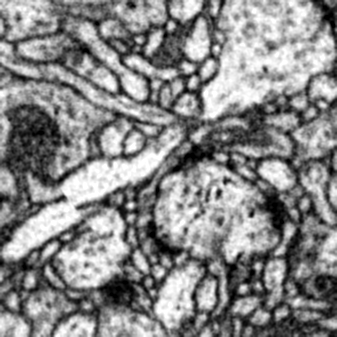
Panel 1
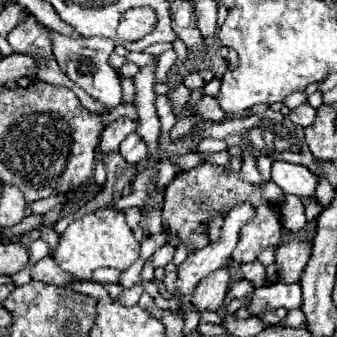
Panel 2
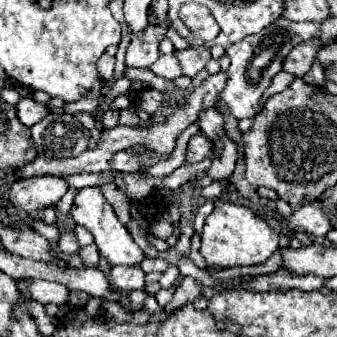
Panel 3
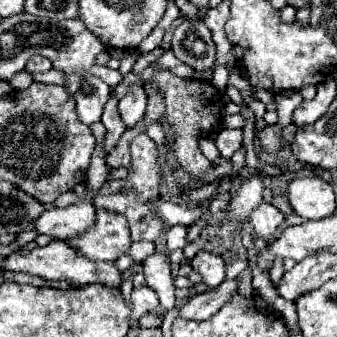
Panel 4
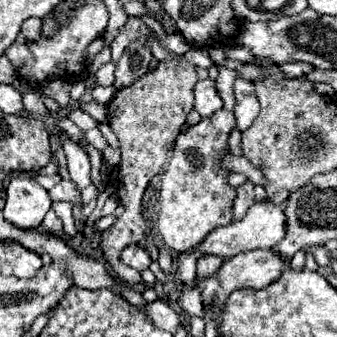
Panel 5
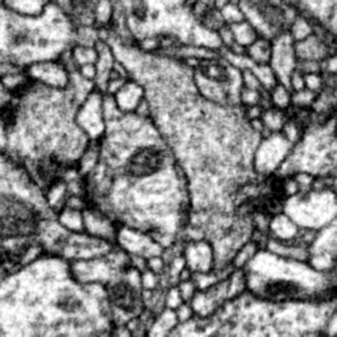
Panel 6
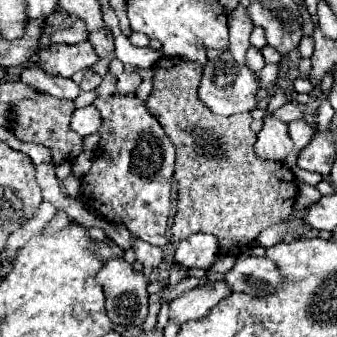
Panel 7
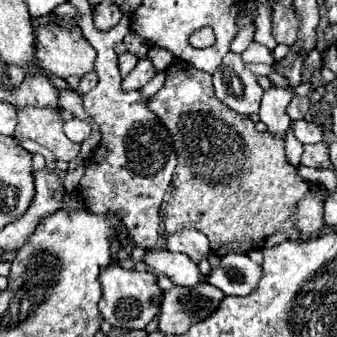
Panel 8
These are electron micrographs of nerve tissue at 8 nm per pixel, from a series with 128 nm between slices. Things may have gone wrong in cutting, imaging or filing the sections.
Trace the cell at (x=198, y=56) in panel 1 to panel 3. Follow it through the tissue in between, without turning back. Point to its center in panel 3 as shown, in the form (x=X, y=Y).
(x=136, y=0)

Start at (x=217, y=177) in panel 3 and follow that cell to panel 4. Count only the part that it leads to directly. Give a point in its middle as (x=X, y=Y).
(x=115, y=128)

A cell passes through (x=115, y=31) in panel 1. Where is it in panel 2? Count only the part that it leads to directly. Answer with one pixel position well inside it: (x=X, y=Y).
(x=85, y=61)

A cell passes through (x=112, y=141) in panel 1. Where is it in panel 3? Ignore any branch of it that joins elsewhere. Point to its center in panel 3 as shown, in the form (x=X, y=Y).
(x=211, y=125)

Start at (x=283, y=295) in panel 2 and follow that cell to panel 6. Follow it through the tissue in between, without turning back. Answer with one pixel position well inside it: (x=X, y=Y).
(x=323, y=255)

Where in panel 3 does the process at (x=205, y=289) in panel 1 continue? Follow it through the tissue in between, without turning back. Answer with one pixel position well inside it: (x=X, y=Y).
(x=124, y=279)

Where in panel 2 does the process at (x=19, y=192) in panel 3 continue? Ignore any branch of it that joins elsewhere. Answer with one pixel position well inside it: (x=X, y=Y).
(x=295, y=179)

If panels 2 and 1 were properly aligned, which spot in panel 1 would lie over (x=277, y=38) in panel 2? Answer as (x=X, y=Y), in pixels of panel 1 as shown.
(x=270, y=30)

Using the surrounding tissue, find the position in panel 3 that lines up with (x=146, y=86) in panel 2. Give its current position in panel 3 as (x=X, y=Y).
(x=189, y=87)

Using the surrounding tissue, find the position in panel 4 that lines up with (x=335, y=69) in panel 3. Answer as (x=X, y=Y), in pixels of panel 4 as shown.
(x=1, y=69)

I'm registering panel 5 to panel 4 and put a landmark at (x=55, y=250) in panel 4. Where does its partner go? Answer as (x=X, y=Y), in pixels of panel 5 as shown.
(x=280, y=250)

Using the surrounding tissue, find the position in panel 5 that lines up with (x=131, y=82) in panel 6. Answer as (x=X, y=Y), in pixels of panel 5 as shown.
(x=201, y=76)

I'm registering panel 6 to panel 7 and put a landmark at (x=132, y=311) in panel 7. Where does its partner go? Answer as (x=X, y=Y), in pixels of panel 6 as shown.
(x=133, y=309)

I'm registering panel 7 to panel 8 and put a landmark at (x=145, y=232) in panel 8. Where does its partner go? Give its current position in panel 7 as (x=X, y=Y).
(x=149, y=234)

